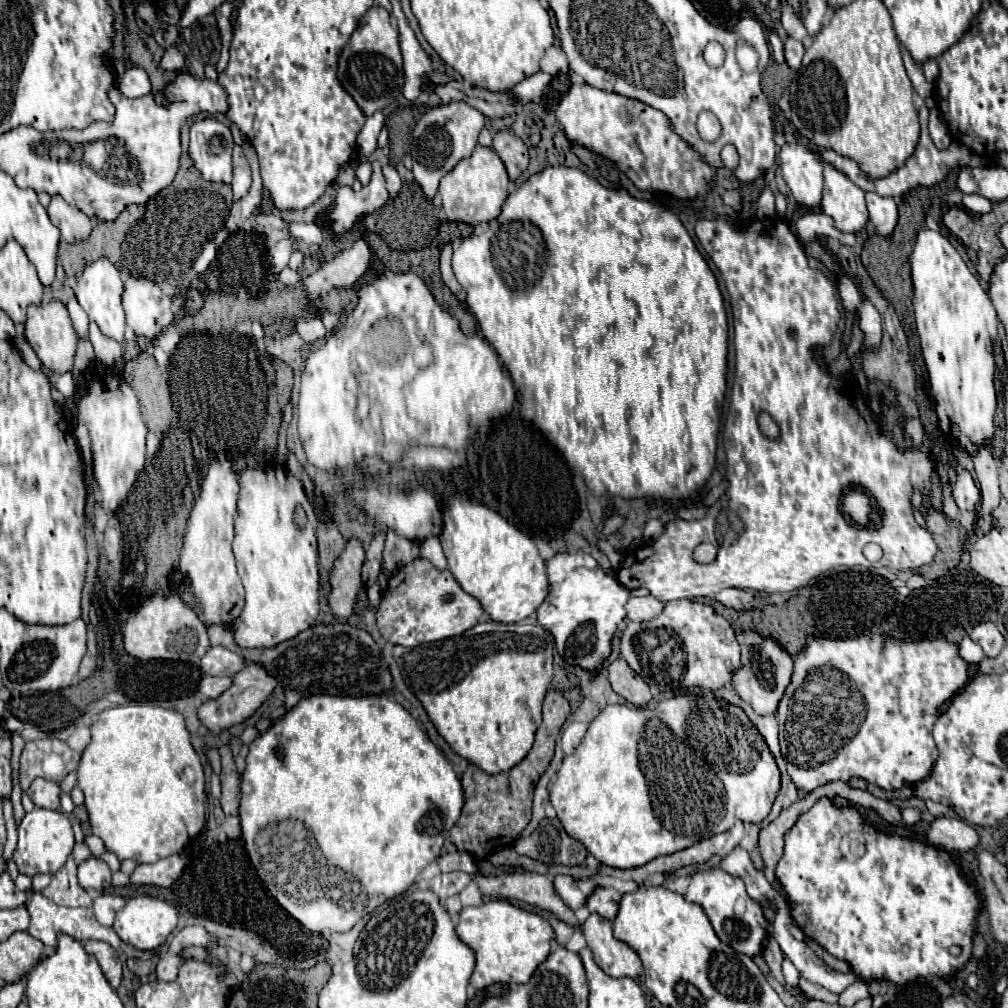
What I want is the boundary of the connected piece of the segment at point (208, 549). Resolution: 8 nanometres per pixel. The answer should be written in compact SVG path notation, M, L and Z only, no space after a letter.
M214 459L204 477L200 497L188 517L184 531L184 545L180 551L180 571L190 581L192 593L200 601L202 621L206 625L222 623L230 625L242 613L244 607L244 587L236 573L236 559L232 553L234 541L234 521L240 497L240 473L232 467L230 459Z

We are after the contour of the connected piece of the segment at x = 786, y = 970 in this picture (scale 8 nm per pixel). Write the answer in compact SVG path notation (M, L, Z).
M784 959L782 963L782 972L785 979L786 984L789 986L797 986L800 978L799 971L795 968L795 966L791 963L789 959Z

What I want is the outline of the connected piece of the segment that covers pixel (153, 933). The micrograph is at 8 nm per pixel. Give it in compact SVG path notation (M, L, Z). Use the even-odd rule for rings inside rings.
M138 895L138 897L130 897L126 905L116 913L112 927L124 943L130 943L140 951L152 951L166 943L170 933L176 929L176 923L178 923L178 911L172 905L156 897Z

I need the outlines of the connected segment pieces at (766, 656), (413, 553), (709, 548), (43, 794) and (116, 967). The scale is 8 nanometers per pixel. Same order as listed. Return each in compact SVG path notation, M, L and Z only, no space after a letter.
M750 629L736 631L736 641L742 647L742 665L732 671L732 687L746 703L752 705L756 713L760 715L776 713L784 689L788 687L792 677L792 657L776 639L762 637Z
M390 529L386 537L384 555L382 555L382 565L388 569L388 573L394 573L396 569L412 563L416 557L420 557L418 543L406 537L400 537L396 531Z
M702 543L695 548L693 558L698 563L712 563L717 556L717 549L710 543Z
M34 779L30 789L28 789L28 795L32 799L32 803L36 807L42 807L42 809L60 809L60 785L54 783L54 781L48 781L48 779Z
M86 941L84 949L88 949L88 953L92 953L98 959L104 977L108 979L108 983L114 989L118 989L118 985L122 981L122 963L120 963L116 951L104 941Z

